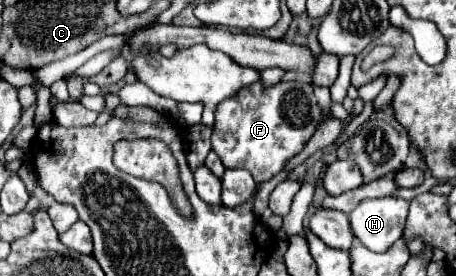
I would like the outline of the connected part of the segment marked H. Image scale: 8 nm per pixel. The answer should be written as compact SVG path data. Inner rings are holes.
M399 197L363 199L351 213L349 223L353 235L371 251L383 253L401 239L409 201Z

